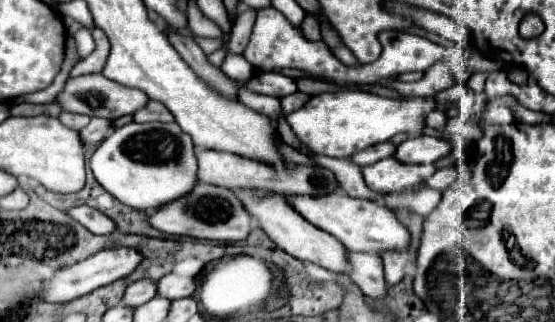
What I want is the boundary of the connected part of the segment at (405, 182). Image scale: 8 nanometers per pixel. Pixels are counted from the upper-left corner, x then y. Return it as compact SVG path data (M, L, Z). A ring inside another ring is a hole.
M385 158L371 166L363 166L363 176L371 190L385 194L423 184L435 170L435 164L403 164L397 158Z

